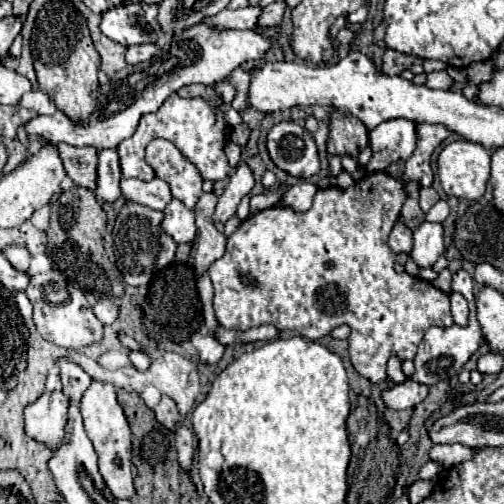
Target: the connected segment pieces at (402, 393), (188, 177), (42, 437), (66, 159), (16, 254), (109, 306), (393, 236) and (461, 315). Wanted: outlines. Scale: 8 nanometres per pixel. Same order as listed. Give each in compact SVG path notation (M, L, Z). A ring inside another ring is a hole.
M406 381L402 385L394 385L392 389L384 391L382 399L384 399L386 407L390 407L390 409L410 409L410 407L416 407L420 401L424 401L428 393L428 386Z
M154 139L146 147L146 163L154 169L156 177L164 179L172 195L186 207L194 207L202 195L202 177L198 169L166 139Z
M46 391L38 401L24 409L26 433L56 449L64 437L64 423L68 413L68 399L62 391Z
M58 143L58 151L68 177L76 185L94 191L98 181L98 151L94 147L72 147L66 143Z
M8 245L4 249L4 255L20 271L26 271L28 265L30 265L30 253L28 253L28 249L24 245Z
M104 297L104 299L100 299L100 301L94 305L94 315L96 315L104 325L114 325L116 319L118 319L118 315L120 315L120 309L118 309L118 305L116 305L112 299Z
M398 221L392 229L392 233L390 233L388 247L394 253L410 253L410 249L412 249L412 231Z
M452 293L450 295L451 313L454 315L454 323L456 325L466 325L468 319L468 305L466 299L460 293Z

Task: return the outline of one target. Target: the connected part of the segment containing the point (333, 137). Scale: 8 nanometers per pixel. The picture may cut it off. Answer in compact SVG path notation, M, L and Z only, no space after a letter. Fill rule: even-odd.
M334 111L330 117L330 137L328 137L328 153L330 155L350 155L358 157L358 153L368 145L368 131L360 119L354 115L346 115L342 111Z

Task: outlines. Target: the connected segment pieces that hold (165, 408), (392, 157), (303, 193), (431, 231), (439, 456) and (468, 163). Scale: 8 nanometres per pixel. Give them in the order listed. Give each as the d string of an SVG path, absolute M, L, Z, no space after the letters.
M162 395L162 399L160 399L160 403L152 409L154 411L154 415L156 415L156 419L164 425L164 427L168 427L168 429L176 429L176 425L180 423L180 413L178 413L178 407L174 405L174 401L170 399L170 397L166 397L166 395Z
M392 119L380 123L370 131L372 159L366 165L368 173L384 171L390 163L398 159L408 159L418 145L416 123L406 119Z
M308 181L296 183L282 195L280 203L282 207L288 207L292 211L308 211L312 207L312 199L316 191L318 187Z
M424 221L414 231L414 249L410 257L418 263L418 267L432 267L442 253L444 253L442 225Z
M452 443L452 445L434 445L430 449L430 459L434 461L440 461L444 463L446 467L452 467L452 465L458 465L466 459L472 457L472 449L470 447L464 447L460 443Z
M452 141L448 143L440 157L438 157L438 177L442 183L442 189L446 191L446 195L450 197L458 197L458 199L468 199L468 201L476 201L484 195L486 191L486 183L490 179L490 151L486 147L482 147L480 143L472 143L472 141Z

